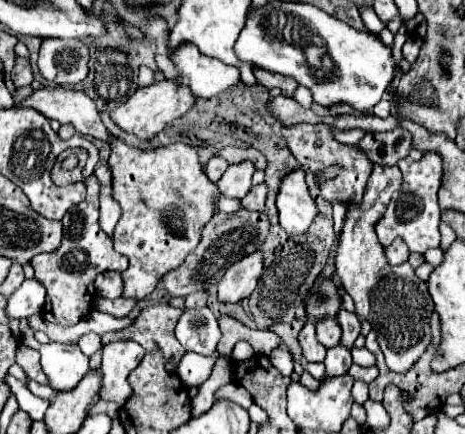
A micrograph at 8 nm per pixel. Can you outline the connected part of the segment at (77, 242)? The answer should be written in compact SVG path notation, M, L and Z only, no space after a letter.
M87 177L85 181L87 197L71 207L63 223L63 243L51 251L51 253L39 253L35 259L31 259L31 265L35 269L35 279L43 283L47 289L45 305L43 305L43 319L59 325L77 325L81 317L85 317L91 311L91 301L95 297L93 281L103 271L123 271L129 263L127 257L117 253L113 249L113 239L99 227L99 183L93 177Z

